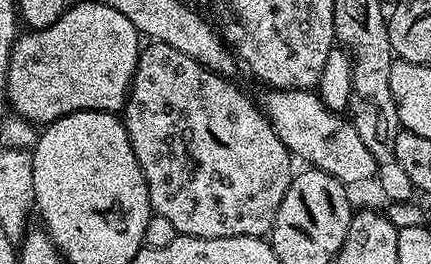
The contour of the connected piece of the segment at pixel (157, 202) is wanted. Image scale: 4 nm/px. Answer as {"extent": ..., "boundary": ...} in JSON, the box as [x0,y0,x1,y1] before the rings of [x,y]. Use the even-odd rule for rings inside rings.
{"extent":[120,42,292,238],"boundary":[[[150,42],[139,51],[138,65],[134,71],[134,77],[130,83],[130,92],[126,95],[126,105],[120,113],[120,119],[130,139],[132,150],[136,154],[136,162],[140,162],[140,170],[146,179],[148,194],[150,195],[151,209],[157,215],[168,218],[172,226],[176,226],[179,234],[195,236],[196,238],[228,238],[229,236],[260,236],[265,237],[274,225],[274,215],[288,190],[292,179],[290,163],[292,157],[287,152],[284,142],[274,133],[270,127],[270,121],[266,119],[261,107],[254,104],[231,82],[227,77],[219,76],[216,72],[209,72],[200,62],[196,62],[188,54],[180,54],[167,44]]]}

